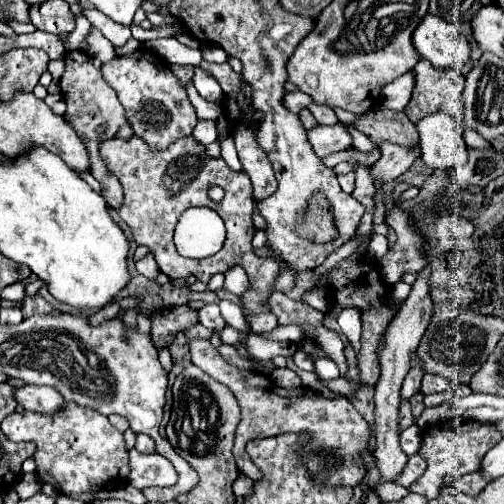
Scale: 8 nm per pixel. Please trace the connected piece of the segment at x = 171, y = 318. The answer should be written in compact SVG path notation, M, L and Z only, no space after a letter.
M178 306L170 312L164 312L160 316L152 318L152 342L154 346L168 348L178 332L184 332L198 324L198 310L190 306Z

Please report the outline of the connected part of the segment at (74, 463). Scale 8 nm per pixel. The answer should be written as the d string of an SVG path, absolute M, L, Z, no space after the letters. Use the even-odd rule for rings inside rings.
M68 402L68 410L64 410L64 414L54 414L52 418L32 412L12 412L2 420L2 432L14 442L36 442L36 474L40 482L56 486L62 494L100 492L104 488L114 490L128 482L130 456L124 436L110 426L106 416L96 414L94 410Z

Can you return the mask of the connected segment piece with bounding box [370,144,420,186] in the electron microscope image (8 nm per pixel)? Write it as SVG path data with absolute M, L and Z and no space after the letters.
M384 144L384 146L380 146L380 150L382 150L380 160L370 166L370 176L372 176L374 184L380 184L380 186L394 182L420 156L418 148L408 152L402 146L396 146L396 144Z

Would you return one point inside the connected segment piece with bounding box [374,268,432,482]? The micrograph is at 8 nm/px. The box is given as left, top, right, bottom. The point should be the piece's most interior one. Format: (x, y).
(402, 337)

